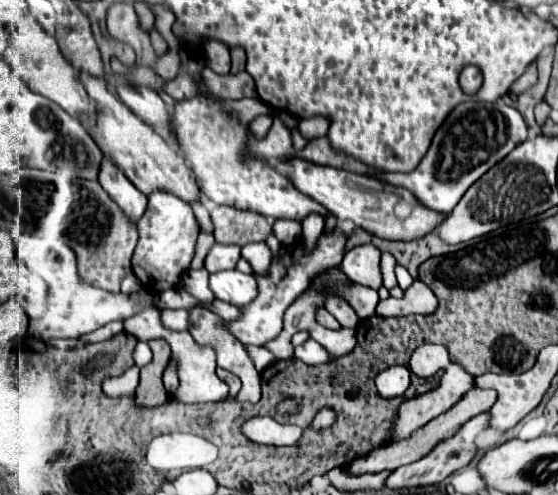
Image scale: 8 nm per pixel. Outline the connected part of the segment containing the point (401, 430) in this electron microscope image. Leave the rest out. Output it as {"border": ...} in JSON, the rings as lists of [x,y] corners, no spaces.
{"border":[[[450,364],[450,366],[446,368],[446,372],[442,374],[438,388],[434,388],[434,390],[430,390],[430,392],[424,392],[424,394],[418,394],[418,396],[414,396],[414,398],[402,400],[400,408],[396,410],[392,428],[390,428],[390,430],[392,430],[392,432],[390,432],[390,442],[400,442],[400,440],[410,438],[418,428],[426,426],[430,420],[434,420],[436,416],[440,416],[440,414],[444,414],[446,410],[450,410],[450,408],[464,396],[464,392],[468,392],[472,386],[474,386],[474,376],[468,374],[460,364]]]}

